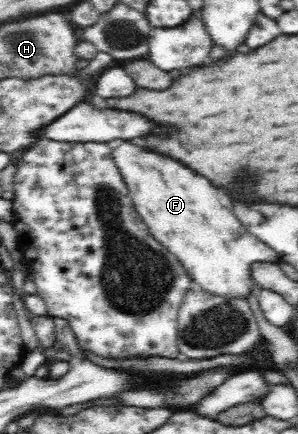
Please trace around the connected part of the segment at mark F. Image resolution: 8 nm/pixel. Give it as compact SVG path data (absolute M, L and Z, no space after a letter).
M121 141L121 145L113 149L111 157L114 166L123 177L134 208L146 223L149 232L177 256L196 287L205 288L214 295L245 297L247 300L253 292L257 292L257 285L251 281L249 275L249 266L255 262L278 262L279 257L271 247L249 235L242 223L235 219L233 211L229 209L229 197L221 187L215 187L207 177L199 175L191 167L185 167L181 161L167 157L165 153L153 151L149 147L141 147L133 141Z

